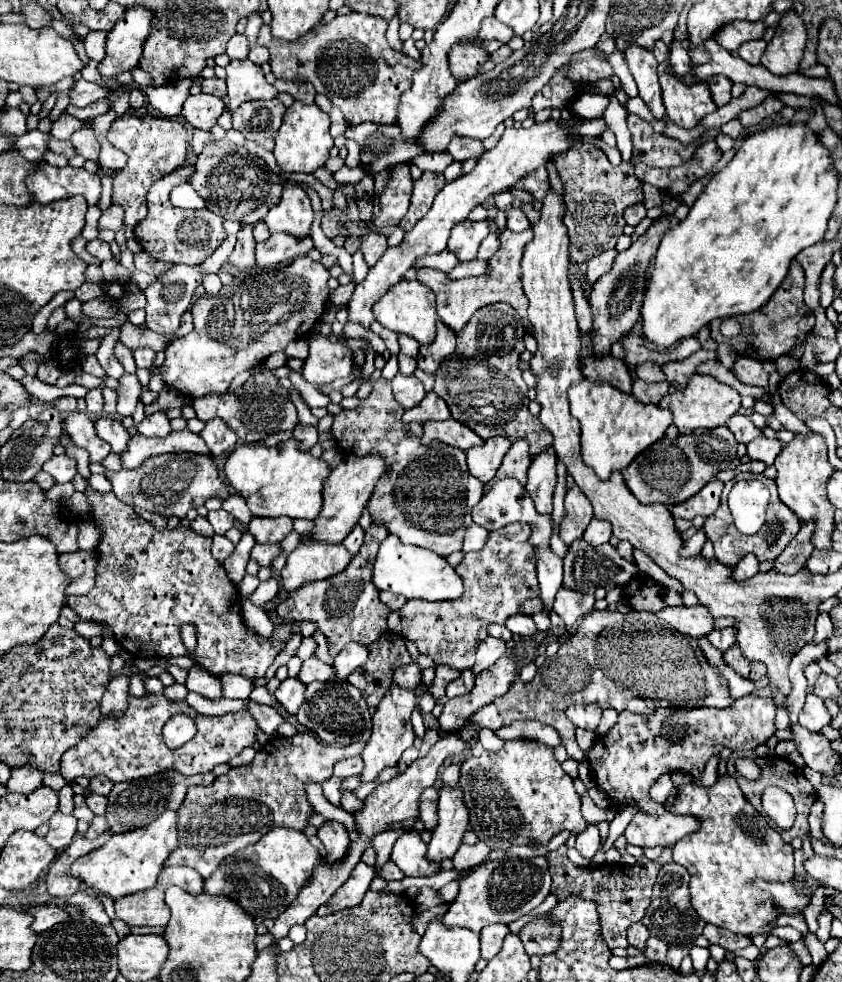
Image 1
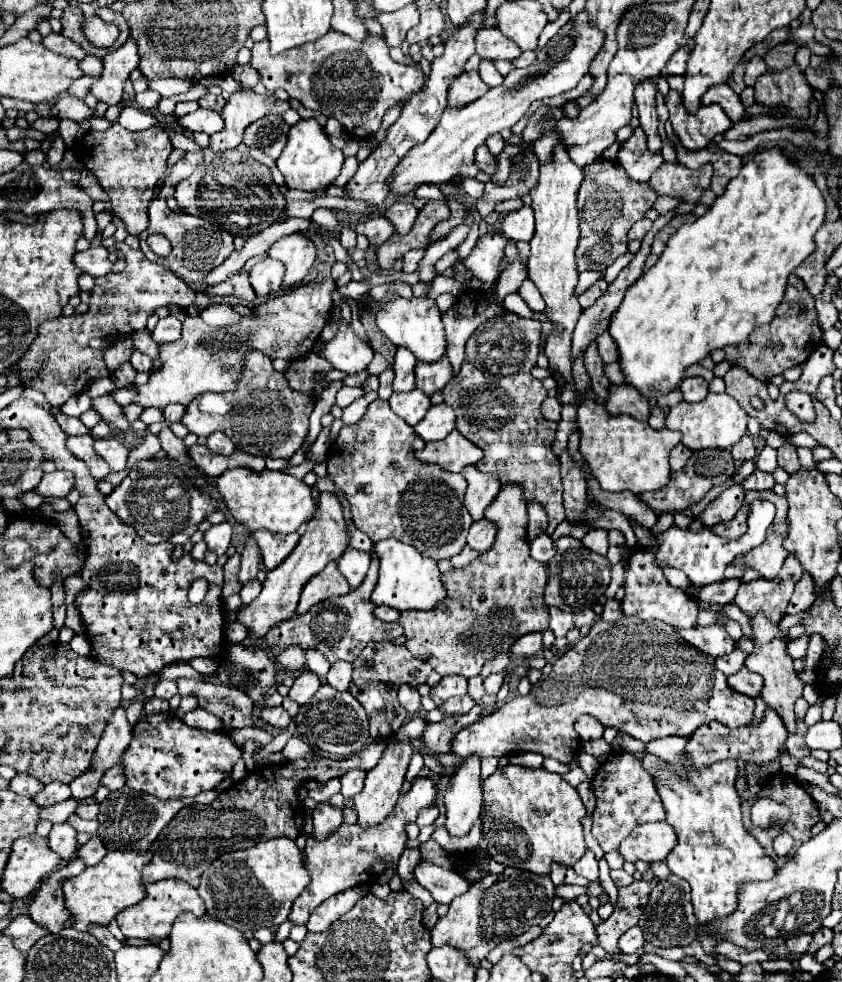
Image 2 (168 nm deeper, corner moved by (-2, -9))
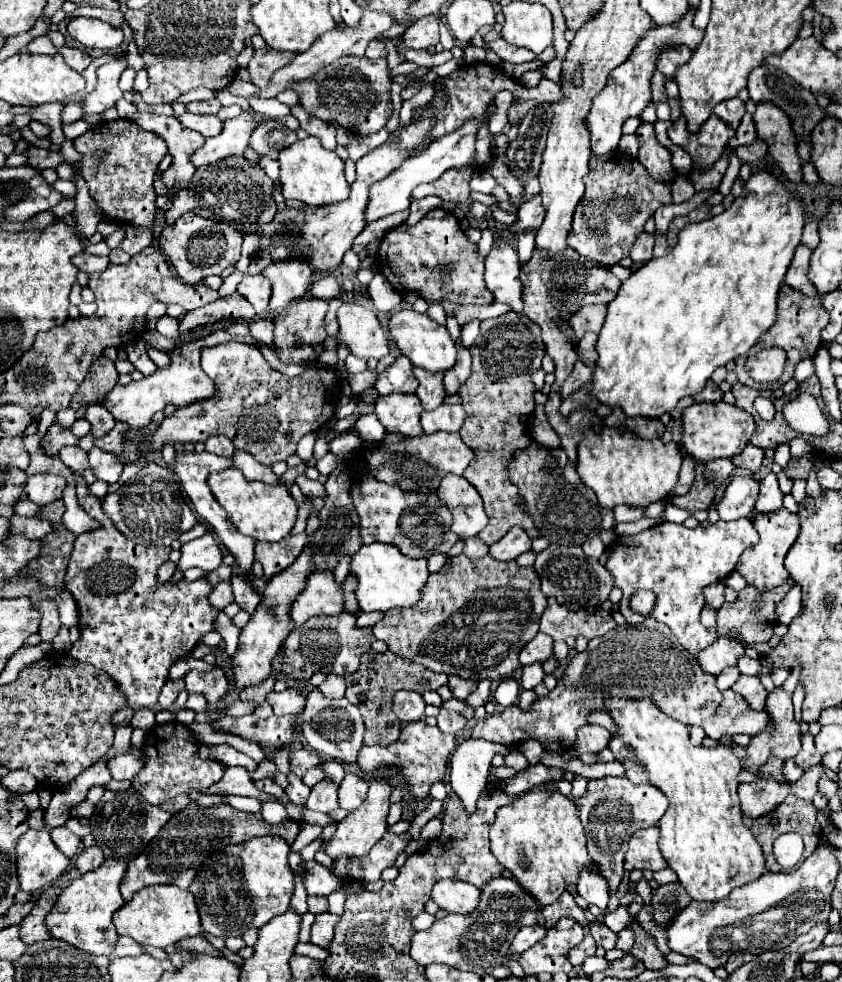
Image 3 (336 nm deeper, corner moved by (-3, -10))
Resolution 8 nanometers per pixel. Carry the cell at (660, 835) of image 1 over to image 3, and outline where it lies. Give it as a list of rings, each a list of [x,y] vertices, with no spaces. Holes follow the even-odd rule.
[[[649,826],[633,834],[625,854],[625,870],[663,870],[665,858],[659,850],[659,826]]]

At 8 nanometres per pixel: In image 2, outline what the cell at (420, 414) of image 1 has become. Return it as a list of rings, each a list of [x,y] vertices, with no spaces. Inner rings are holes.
[[[442,403],[442,405],[432,405],[426,417],[414,427],[414,431],[424,441],[438,441],[444,439],[450,431],[454,431],[454,427],[456,427],[456,415],[452,413],[450,405]]]

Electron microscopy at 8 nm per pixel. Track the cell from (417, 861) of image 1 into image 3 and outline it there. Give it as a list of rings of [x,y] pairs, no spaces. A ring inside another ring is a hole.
[[[445,878],[435,882],[431,898],[445,912],[467,914],[479,904],[479,888],[457,878]]]

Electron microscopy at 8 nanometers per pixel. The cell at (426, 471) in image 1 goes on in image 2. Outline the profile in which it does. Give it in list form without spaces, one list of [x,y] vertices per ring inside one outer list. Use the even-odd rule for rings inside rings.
[[[376,399],[358,423],[342,427],[330,451],[328,477],[346,493],[356,527],[374,543],[396,537],[412,545],[422,557],[440,561],[464,549],[472,519],[462,503],[466,489],[464,477],[422,465],[412,455],[415,448],[425,445],[413,427],[392,413],[388,401]]]

